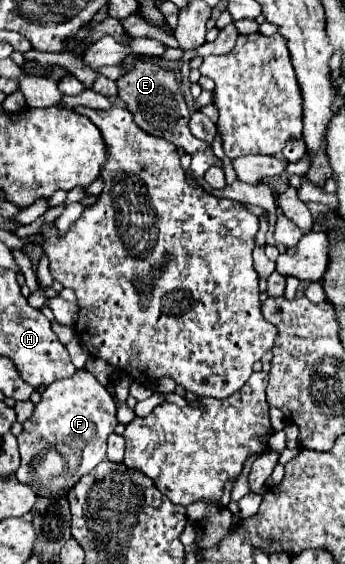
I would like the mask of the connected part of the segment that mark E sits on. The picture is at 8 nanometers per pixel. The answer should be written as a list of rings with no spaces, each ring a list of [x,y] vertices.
[[[128,54],[120,62],[120,66],[124,68],[126,74],[116,80],[118,96],[126,102],[126,108],[130,110],[130,114],[134,116],[138,126],[142,126],[152,136],[160,136],[160,138],[170,140],[172,144],[176,144],[178,148],[182,148],[188,154],[194,154],[194,152],[200,152],[200,150],[202,152],[212,150],[212,144],[200,142],[190,132],[190,126],[188,126],[190,110],[184,102],[184,96],[180,94],[180,90],[176,86],[174,72],[160,68],[152,60],[142,60],[140,54]]]

